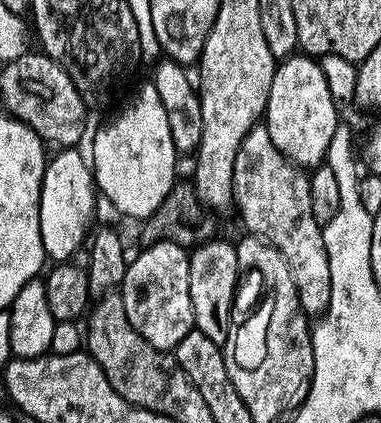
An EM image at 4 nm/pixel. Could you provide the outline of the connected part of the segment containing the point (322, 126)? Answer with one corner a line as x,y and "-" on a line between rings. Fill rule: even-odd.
290,55
278,64
275,79
271,79
263,124
267,135
271,135
271,143
279,147
286,159
306,171
322,164
327,158
327,147
331,147
331,135
335,135
339,124
337,112
339,106
327,87
320,60

